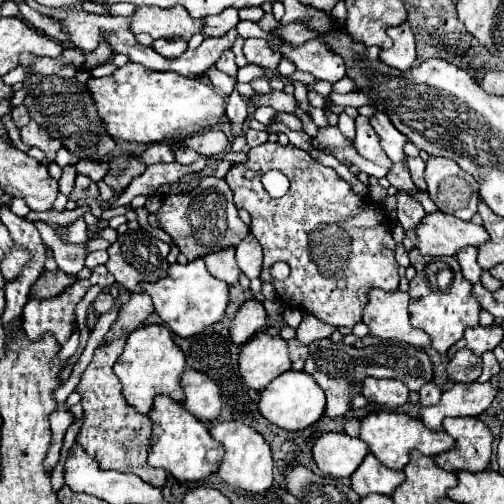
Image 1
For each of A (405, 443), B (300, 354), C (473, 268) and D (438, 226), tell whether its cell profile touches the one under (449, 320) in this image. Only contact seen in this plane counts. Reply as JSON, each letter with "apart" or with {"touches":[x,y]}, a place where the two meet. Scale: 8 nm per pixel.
{"A":"apart","B":"apart","C":{"touches":[462,272]},"D":{"touches":[432,255]}}

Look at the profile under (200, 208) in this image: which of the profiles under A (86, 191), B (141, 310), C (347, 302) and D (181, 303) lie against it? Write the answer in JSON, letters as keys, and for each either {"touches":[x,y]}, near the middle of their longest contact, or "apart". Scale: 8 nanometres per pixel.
{"A":"apart","B":"apart","C":{"touches":[232,193]},"D":{"touches":[195,259]}}

